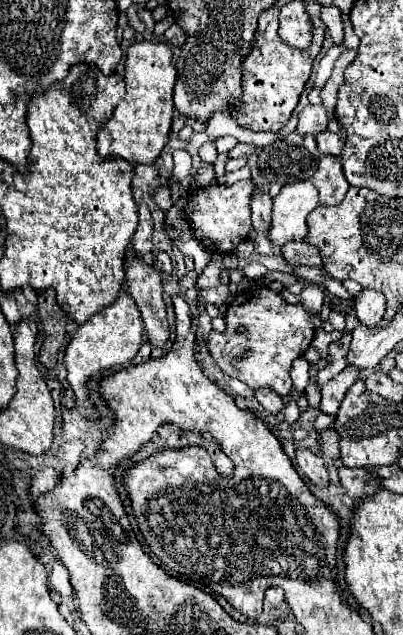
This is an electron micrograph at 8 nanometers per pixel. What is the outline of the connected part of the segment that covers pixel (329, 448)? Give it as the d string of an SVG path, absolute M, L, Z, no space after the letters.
M329 427L329 429L319 431L317 437L319 437L319 447L321 447L323 455L329 459L339 459L339 435L337 435L337 431L333 427Z

